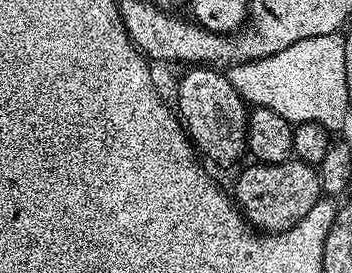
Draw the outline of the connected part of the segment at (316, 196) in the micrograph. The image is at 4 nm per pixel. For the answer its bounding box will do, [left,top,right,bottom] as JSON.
[232,161,323,233]

